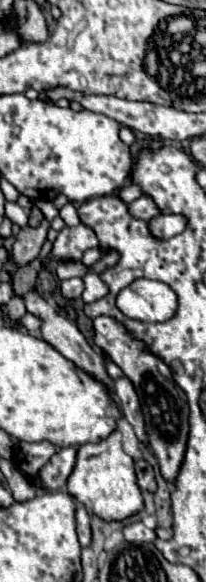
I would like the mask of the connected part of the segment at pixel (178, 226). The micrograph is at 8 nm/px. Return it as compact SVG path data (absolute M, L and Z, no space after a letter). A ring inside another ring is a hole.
M158 215L150 219L150 231L156 237L174 237L186 229L186 217L184 215Z

